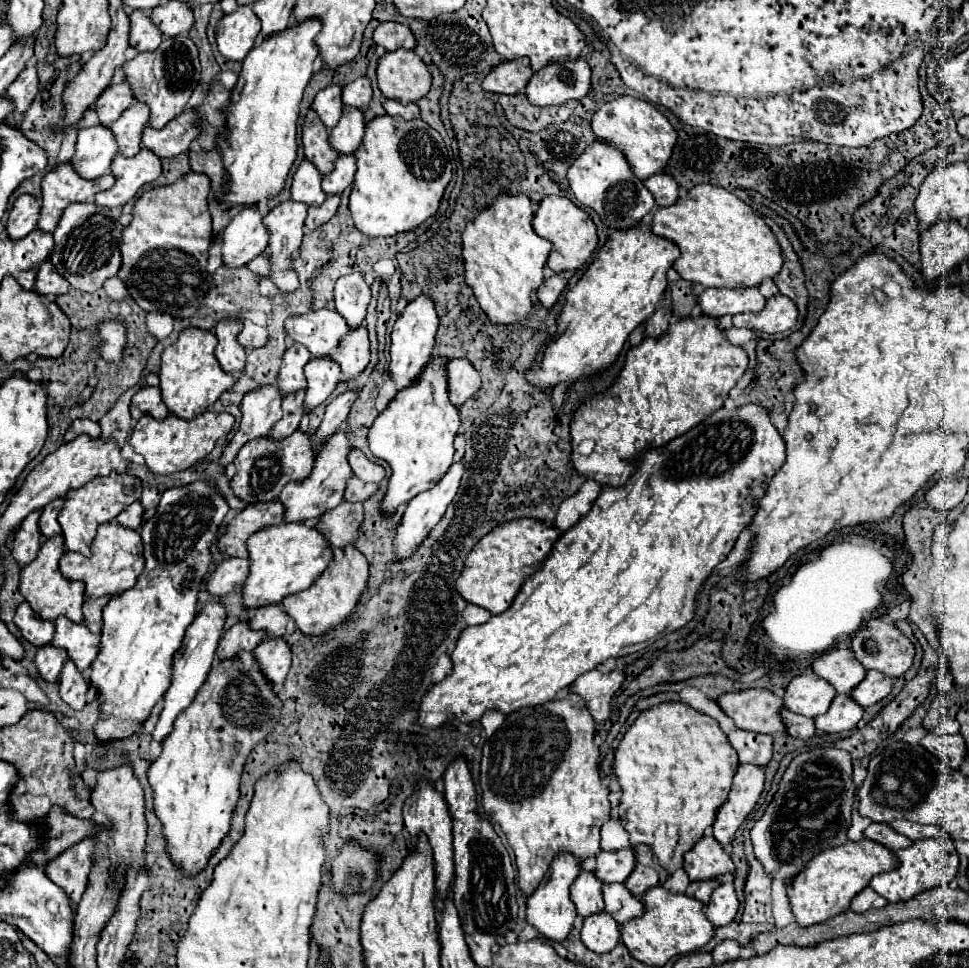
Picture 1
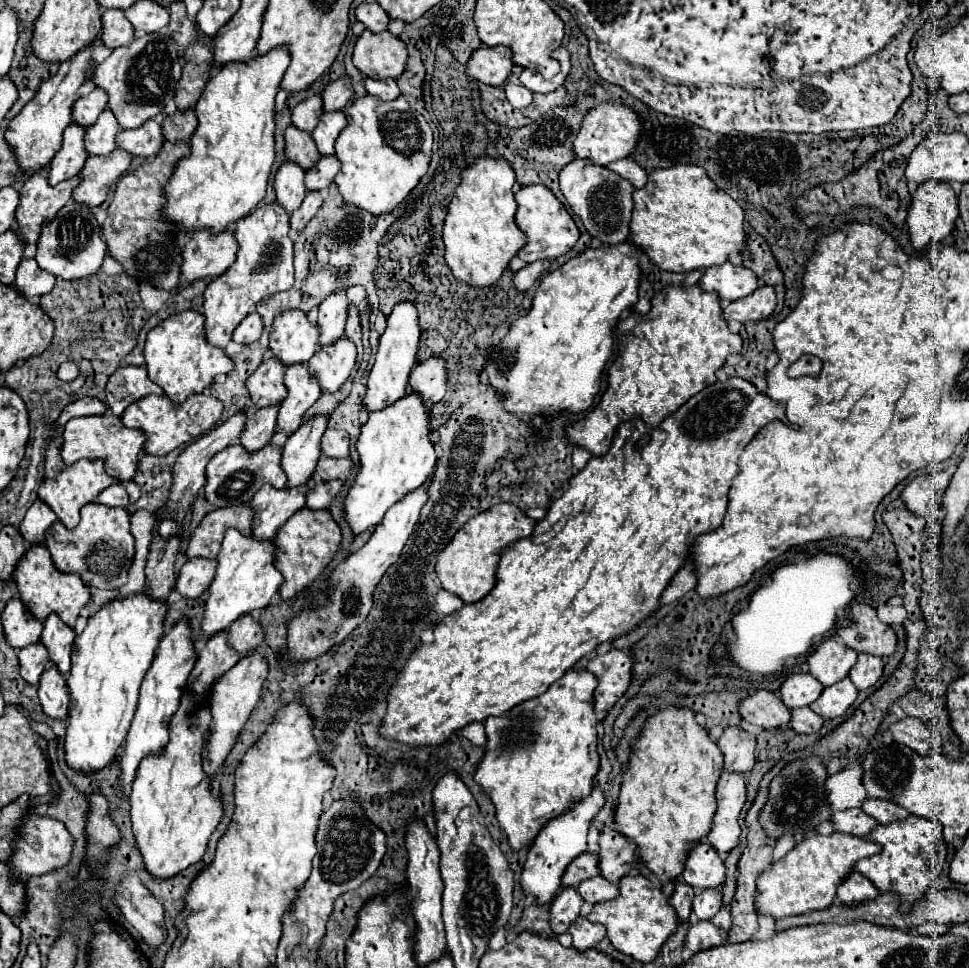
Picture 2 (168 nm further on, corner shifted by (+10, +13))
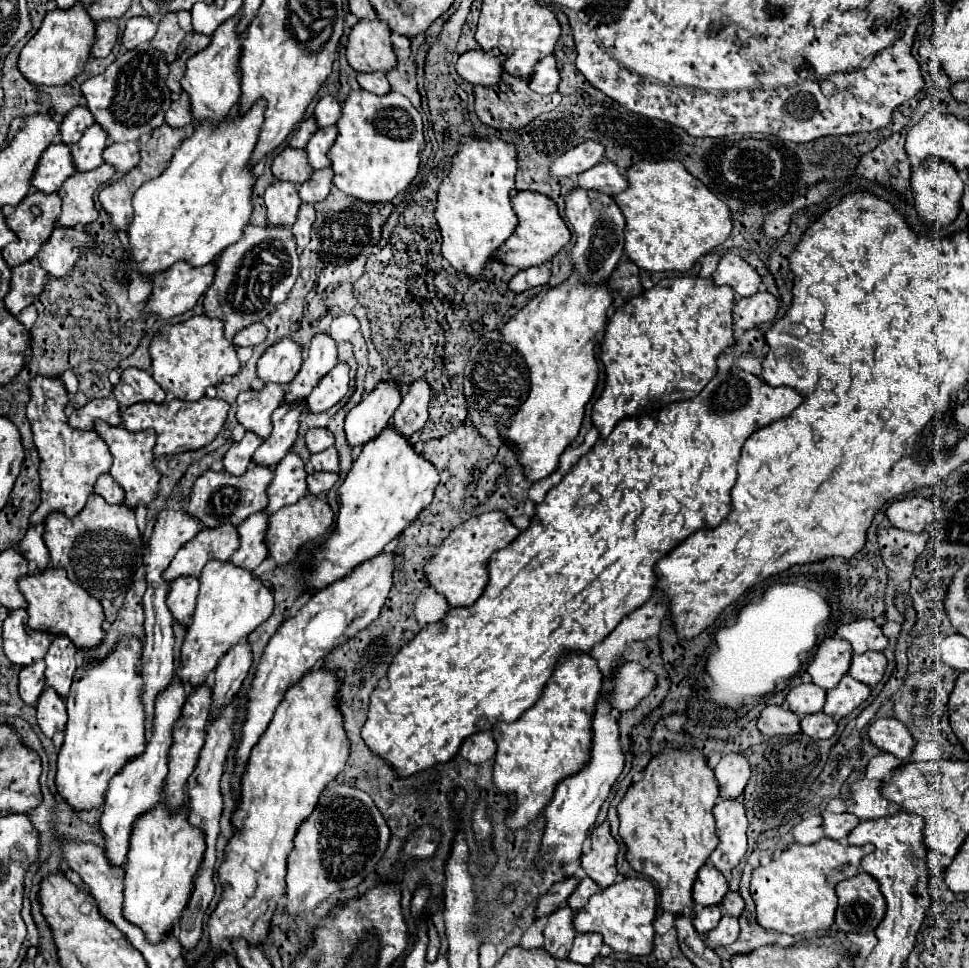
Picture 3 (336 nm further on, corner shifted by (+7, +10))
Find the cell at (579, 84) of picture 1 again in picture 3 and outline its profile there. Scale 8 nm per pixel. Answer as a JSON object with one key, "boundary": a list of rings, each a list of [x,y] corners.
{"boundary":[[[549,55],[535,65],[535,71],[529,79],[529,87],[539,95],[549,95],[549,93],[557,91],[559,79],[561,77],[559,77],[559,71],[555,67],[555,57]]]}

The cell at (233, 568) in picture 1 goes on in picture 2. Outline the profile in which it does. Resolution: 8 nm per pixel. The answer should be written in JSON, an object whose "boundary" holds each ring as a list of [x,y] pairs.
{"boundary":[[[188,558],[188,562],[180,568],[176,590],[184,598],[200,598],[204,590],[208,590],[212,574],[216,574],[216,558]]]}

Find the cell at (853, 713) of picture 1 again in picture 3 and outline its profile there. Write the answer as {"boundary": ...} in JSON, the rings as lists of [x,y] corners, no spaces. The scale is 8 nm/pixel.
{"boundary":[[[845,675],[835,689],[827,691],[827,701],[823,707],[823,713],[831,717],[845,717],[853,709],[857,709],[871,693],[869,685],[863,685],[861,681],[855,681],[851,675]]]}

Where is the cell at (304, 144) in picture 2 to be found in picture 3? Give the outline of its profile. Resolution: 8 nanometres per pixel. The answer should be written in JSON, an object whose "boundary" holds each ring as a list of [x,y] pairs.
{"boundary":[[[291,147],[283,149],[275,157],[271,171],[277,181],[289,181],[295,185],[301,185],[313,173],[313,169],[307,163],[307,153],[303,149],[291,149]]]}

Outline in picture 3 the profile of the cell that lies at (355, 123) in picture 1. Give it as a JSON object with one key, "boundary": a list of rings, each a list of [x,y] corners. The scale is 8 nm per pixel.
{"boundary":[[[335,125],[333,127],[327,127],[327,129],[319,129],[307,143],[305,151],[307,151],[307,159],[309,159],[309,165],[317,171],[317,169],[323,169],[323,167],[329,167],[329,159],[327,159],[327,151],[329,147],[333,145],[337,137],[337,129]]]}

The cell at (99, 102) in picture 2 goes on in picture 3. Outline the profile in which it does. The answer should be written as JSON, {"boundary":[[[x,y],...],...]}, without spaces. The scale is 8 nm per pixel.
{"boundary":[[[75,107],[75,109],[71,109],[71,111],[63,117],[63,121],[61,121],[61,125],[59,125],[61,143],[65,143],[65,145],[77,143],[77,141],[81,139],[83,131],[85,131],[87,127],[91,127],[93,123],[95,123],[95,121],[93,121],[91,113],[89,113],[85,107]]]}

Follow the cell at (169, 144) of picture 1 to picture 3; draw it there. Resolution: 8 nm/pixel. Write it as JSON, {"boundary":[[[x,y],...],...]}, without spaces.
{"boundary":[[[137,141],[131,143],[111,143],[103,149],[103,161],[115,167],[117,173],[127,173],[139,163]]]}

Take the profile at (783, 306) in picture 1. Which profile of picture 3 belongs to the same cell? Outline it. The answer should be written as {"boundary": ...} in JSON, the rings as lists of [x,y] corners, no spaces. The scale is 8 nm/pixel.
{"boundary":[[[755,293],[747,299],[739,299],[733,307],[733,323],[741,329],[755,329],[763,323],[773,321],[777,315],[779,301],[769,293]]]}

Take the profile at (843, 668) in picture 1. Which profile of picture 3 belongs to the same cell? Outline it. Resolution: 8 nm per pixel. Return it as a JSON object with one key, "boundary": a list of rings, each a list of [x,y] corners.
{"boundary":[[[835,635],[835,637],[823,639],[817,645],[817,649],[809,661],[807,673],[811,675],[815,685],[819,685],[823,689],[831,689],[847,673],[851,657],[853,657],[853,649],[841,637]]]}

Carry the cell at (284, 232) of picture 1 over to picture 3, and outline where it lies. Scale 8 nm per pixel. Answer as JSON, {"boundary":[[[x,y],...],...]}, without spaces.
{"boundary":[[[247,225],[243,237],[227,247],[217,259],[215,281],[203,299],[205,315],[221,319],[225,323],[225,337],[233,339],[237,331],[261,321],[275,305],[283,303],[295,285],[295,277],[299,277],[299,255],[291,231],[273,225]]]}

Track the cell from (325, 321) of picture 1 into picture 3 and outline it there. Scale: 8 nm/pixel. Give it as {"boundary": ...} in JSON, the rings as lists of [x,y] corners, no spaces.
{"boundary":[[[291,339],[271,345],[257,361],[257,377],[263,383],[289,383],[301,369],[301,347]]]}

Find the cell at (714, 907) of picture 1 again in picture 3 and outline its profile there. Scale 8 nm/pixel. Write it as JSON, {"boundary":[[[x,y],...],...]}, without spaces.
{"boundary":[[[703,907],[695,917],[693,917],[693,927],[697,929],[699,935],[705,935],[707,931],[711,931],[721,919],[721,909],[719,907]]]}

